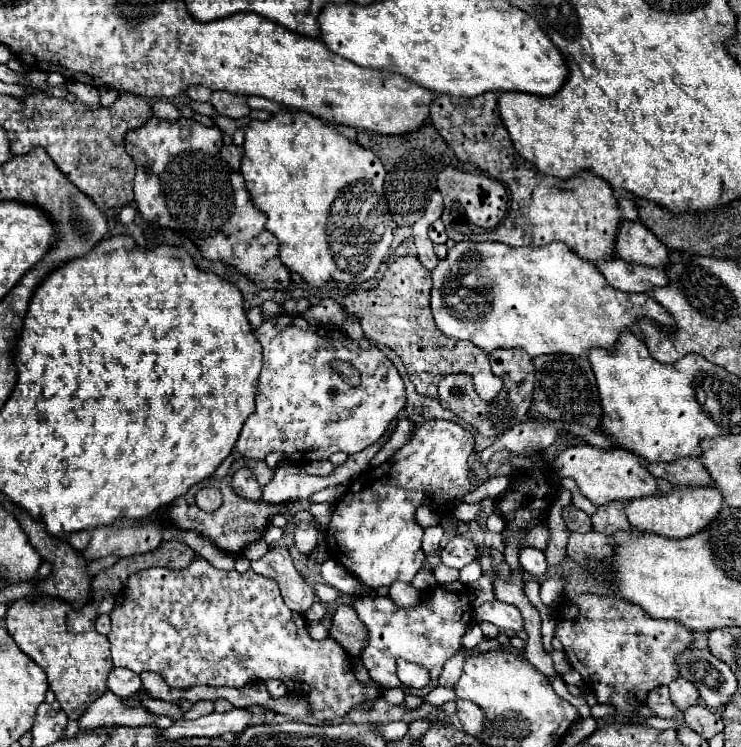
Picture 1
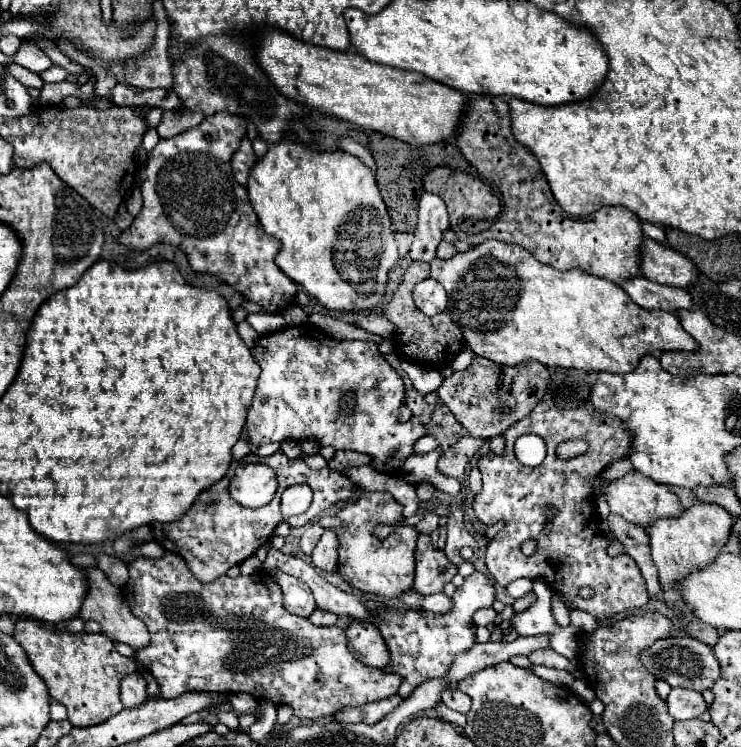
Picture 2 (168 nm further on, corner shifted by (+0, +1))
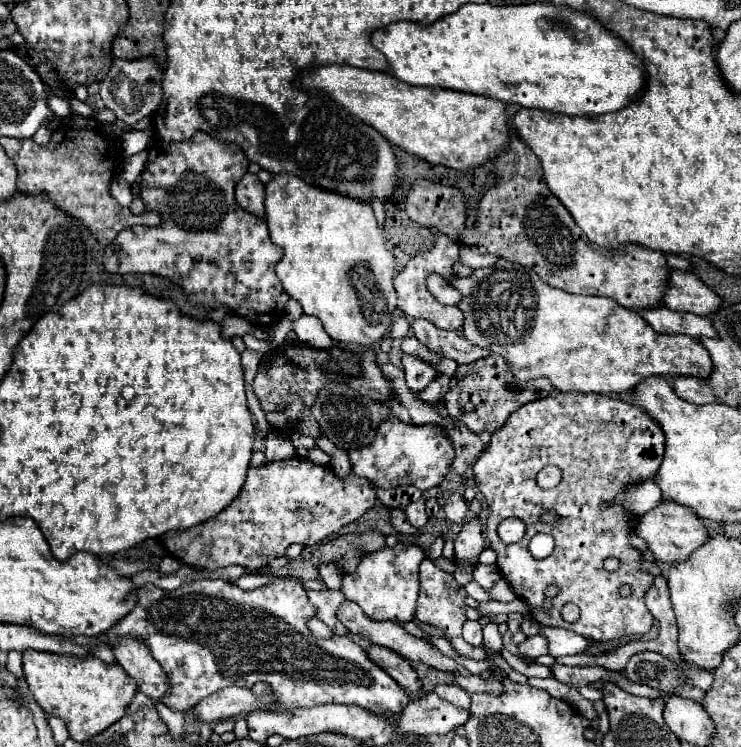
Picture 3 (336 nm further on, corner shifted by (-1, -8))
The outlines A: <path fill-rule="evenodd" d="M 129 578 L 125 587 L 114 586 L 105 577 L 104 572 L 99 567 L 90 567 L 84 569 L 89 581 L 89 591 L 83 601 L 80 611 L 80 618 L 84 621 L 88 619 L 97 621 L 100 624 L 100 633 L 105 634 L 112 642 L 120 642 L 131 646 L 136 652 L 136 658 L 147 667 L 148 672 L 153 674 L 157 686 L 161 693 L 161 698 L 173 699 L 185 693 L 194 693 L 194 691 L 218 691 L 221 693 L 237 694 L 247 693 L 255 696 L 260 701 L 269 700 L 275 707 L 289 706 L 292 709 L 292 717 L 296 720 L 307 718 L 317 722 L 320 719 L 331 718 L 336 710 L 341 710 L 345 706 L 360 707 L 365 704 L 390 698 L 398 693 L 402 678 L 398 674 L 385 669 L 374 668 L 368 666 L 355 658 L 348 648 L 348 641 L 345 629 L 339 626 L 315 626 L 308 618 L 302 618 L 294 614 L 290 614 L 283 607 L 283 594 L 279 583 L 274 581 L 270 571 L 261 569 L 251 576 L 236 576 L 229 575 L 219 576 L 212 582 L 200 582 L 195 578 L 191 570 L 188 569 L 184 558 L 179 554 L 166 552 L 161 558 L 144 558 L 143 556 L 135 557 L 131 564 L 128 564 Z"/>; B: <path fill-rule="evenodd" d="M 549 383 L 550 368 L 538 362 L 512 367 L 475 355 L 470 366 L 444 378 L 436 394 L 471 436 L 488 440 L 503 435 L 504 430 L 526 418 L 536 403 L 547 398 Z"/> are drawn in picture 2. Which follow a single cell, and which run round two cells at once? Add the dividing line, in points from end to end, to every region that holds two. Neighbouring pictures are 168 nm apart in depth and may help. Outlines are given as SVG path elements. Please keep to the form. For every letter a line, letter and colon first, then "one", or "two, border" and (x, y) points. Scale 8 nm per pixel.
A: two, border (121, 588), (128, 608), (145, 624), (150, 637), (149, 644), (136, 651)
B: one

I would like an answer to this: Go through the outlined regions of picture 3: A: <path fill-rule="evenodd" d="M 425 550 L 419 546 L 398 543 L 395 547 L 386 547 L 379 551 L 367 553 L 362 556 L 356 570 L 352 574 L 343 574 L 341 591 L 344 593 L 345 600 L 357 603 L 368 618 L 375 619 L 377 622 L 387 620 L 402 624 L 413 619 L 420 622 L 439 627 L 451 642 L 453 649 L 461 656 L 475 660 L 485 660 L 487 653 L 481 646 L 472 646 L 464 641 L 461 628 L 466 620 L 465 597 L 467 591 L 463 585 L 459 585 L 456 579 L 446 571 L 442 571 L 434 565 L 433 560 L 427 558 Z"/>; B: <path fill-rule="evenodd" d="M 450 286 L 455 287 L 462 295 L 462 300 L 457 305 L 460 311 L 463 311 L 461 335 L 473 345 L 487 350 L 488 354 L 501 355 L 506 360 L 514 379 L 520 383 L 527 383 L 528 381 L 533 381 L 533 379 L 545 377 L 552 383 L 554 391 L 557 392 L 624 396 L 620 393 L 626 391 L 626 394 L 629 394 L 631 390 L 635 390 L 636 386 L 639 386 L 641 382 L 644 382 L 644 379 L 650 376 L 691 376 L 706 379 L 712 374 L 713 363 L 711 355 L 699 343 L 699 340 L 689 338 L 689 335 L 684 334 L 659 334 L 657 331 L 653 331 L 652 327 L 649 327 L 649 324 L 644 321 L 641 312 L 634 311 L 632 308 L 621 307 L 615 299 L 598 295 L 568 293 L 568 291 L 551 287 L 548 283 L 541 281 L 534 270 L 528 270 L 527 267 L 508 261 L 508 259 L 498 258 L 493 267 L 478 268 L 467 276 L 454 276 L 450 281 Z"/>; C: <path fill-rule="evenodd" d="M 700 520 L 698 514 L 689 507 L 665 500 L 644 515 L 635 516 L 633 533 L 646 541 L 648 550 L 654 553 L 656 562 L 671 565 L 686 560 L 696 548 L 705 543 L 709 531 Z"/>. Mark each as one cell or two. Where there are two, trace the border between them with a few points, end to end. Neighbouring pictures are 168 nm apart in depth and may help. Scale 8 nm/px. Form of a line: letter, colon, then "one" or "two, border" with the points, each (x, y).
A: two, border (426, 558), (419, 564), (418, 568), (418, 595), (414, 611), (415, 617)
B: one
C: one

